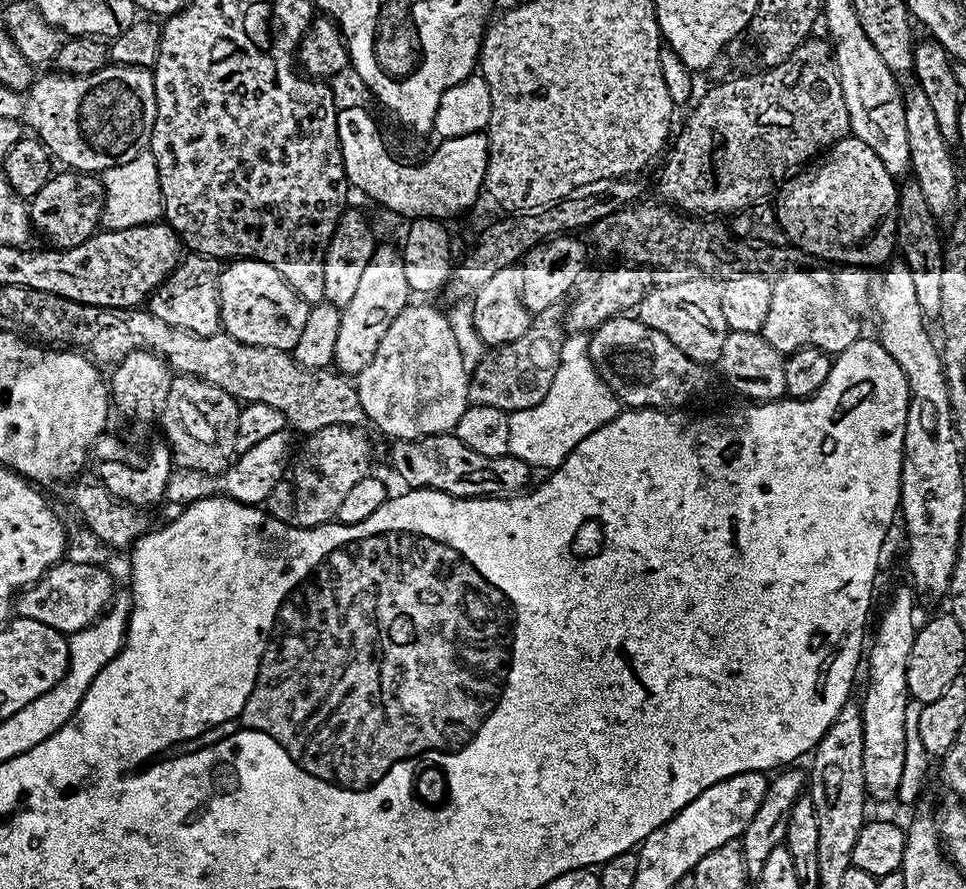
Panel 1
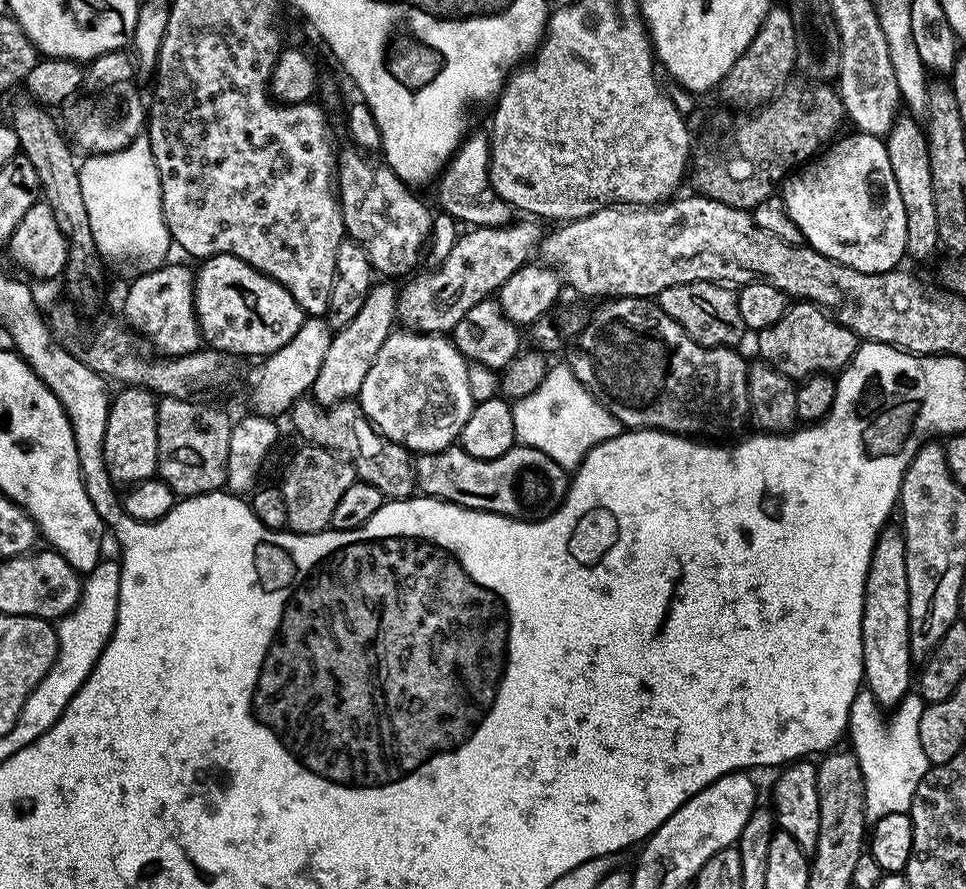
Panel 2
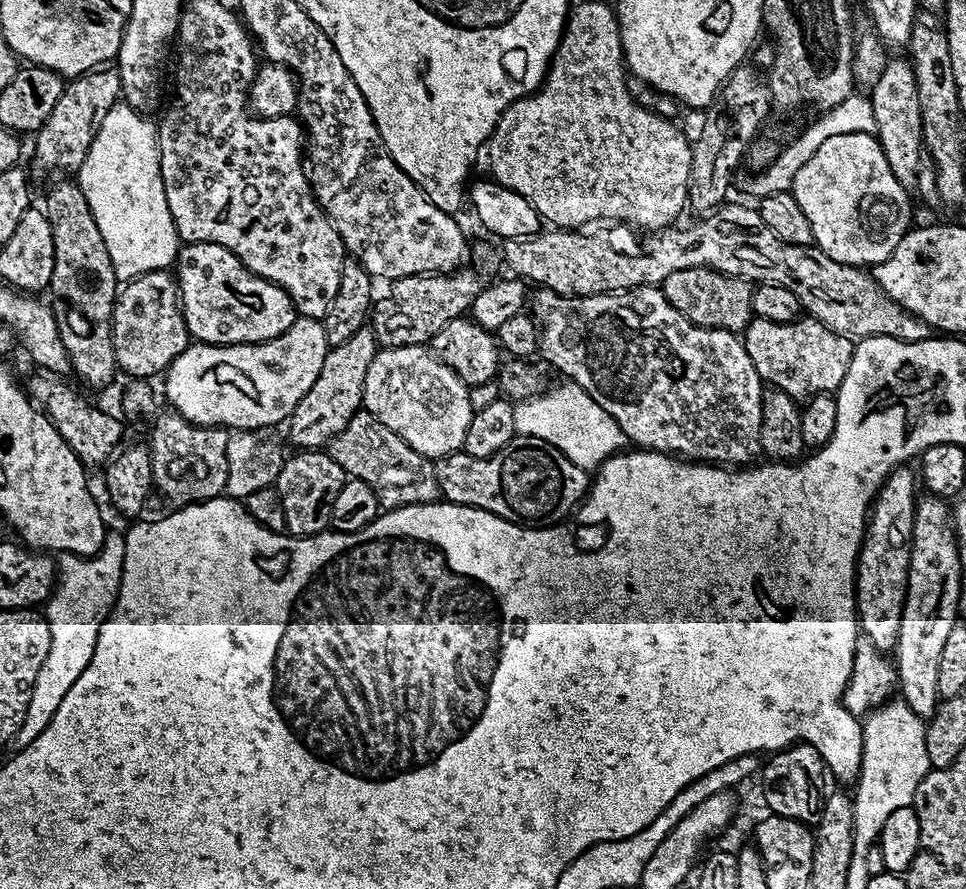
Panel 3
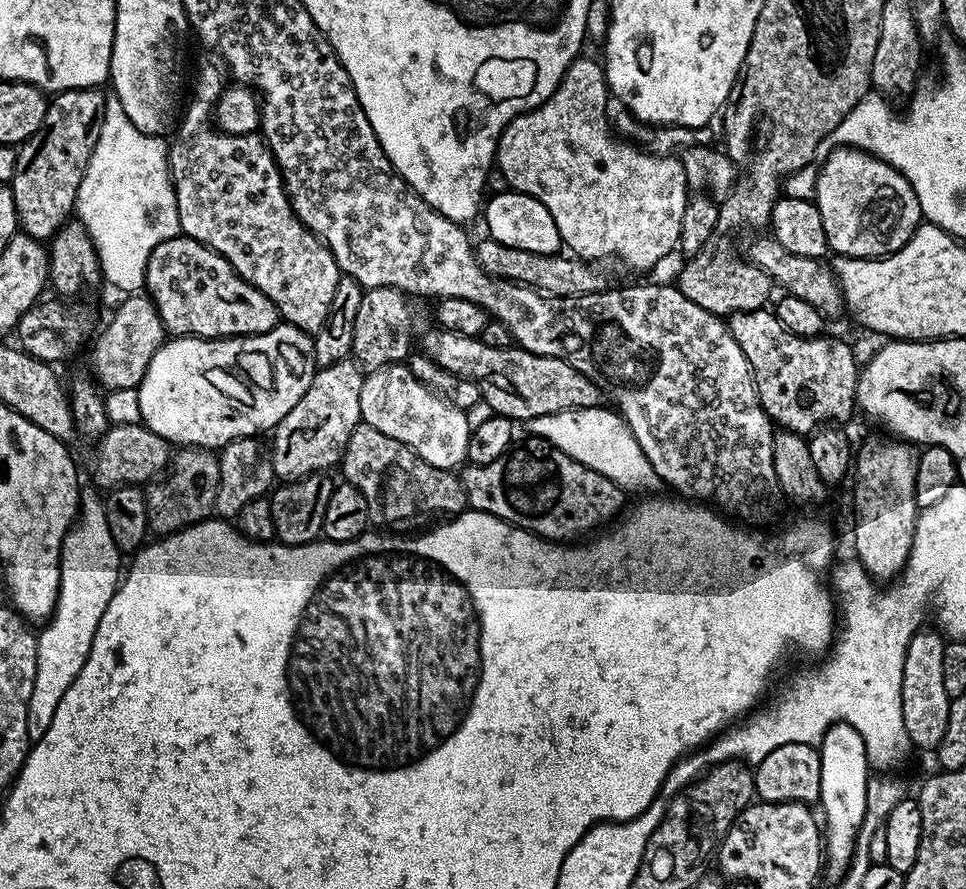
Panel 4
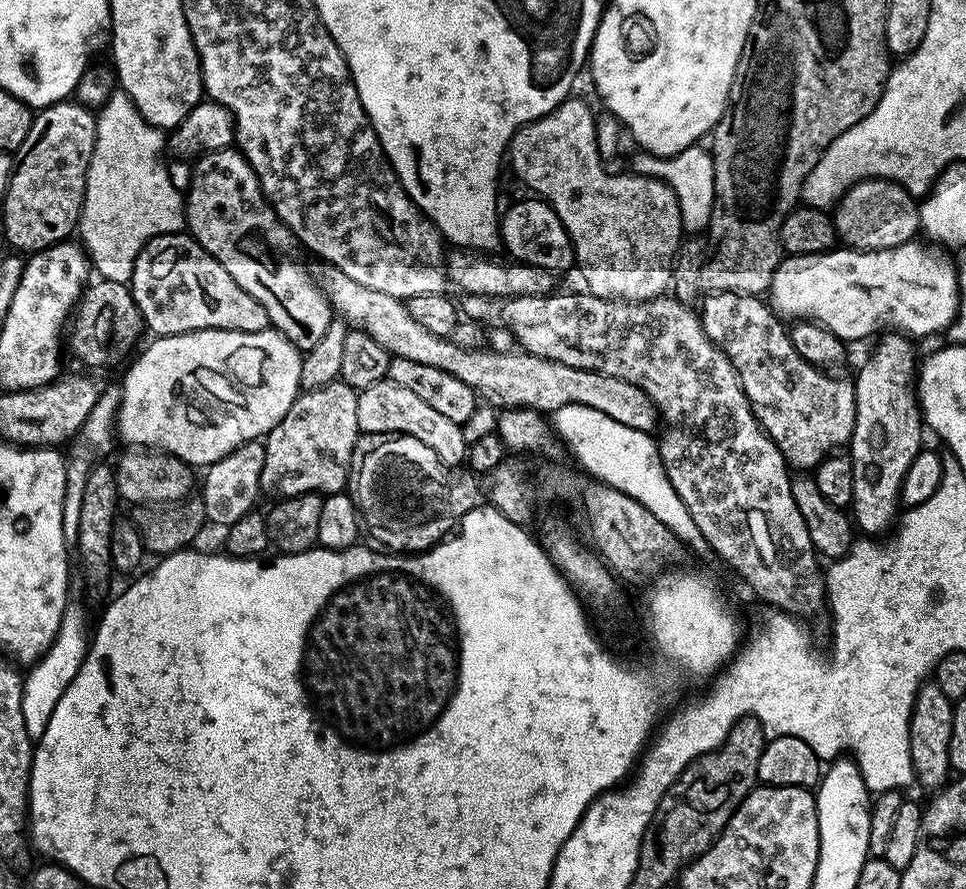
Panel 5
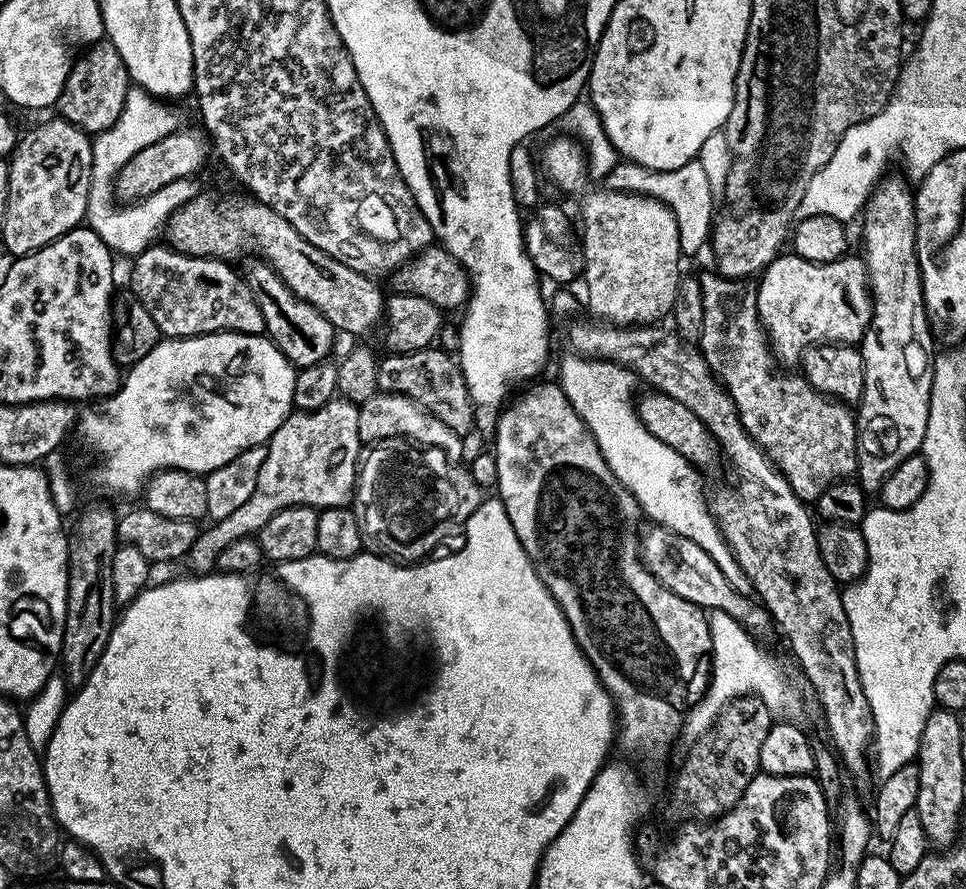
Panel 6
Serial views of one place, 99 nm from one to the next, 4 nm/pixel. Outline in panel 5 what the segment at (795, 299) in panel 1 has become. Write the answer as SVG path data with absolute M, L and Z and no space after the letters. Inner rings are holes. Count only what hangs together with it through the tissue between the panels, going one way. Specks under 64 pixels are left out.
M714 292L703 297L702 303L698 308L698 315L704 327L704 333L723 350L726 358L730 358L730 362L742 382L742 390L750 402L750 410L754 410L758 422L764 427L765 434L775 442L778 450L784 455L785 464L791 466L793 469L800 468L796 470L815 470L826 457L833 455L837 450L843 449L840 447L843 444L845 447L852 439L852 431L854 430L854 422L856 421L856 386L851 379L843 380L842 377L836 376L840 374L833 374L831 371L816 368L810 362L806 362L806 358L802 358L802 354L798 354L798 350L794 350L794 342L792 341L789 329L782 323L781 317L777 316L765 301L764 304L762 301L763 299L760 296L747 296L741 292Z

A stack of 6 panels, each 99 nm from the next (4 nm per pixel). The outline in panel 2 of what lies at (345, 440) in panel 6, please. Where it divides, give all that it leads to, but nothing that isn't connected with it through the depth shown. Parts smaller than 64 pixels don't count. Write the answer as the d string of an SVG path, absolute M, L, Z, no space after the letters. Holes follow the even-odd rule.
M373 283L368 291L366 302L362 302L362 310L345 328L335 329L330 350L326 350L326 358L322 358L322 370L318 370L318 378L312 383L311 395L316 403L325 406L337 404L340 400L350 400L360 395L362 382L366 382L366 374L370 374L370 366L374 366L374 358L378 358L378 350L382 350L382 342L391 336L397 323L395 283Z

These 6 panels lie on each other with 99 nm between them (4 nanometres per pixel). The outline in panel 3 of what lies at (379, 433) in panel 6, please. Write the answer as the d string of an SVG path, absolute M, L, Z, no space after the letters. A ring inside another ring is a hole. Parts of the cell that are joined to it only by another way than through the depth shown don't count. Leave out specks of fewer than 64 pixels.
M419 344L401 348L380 348L366 370L363 411L382 426L394 430L418 454L429 458L448 456L464 447L466 430L472 421L472 407L468 397L470 388L448 366L432 355L427 347Z

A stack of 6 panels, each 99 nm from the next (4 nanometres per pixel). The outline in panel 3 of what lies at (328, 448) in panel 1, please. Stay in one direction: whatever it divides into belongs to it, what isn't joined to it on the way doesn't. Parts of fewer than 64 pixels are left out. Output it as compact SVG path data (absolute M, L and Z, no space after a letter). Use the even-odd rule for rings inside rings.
M300 450L297 456L289 455L285 459L282 470L275 482L276 493L282 498L282 514L286 514L286 532L289 536L317 536L331 525L330 510L334 506L334 498L338 498L338 490L342 490L346 473L334 458L324 450Z

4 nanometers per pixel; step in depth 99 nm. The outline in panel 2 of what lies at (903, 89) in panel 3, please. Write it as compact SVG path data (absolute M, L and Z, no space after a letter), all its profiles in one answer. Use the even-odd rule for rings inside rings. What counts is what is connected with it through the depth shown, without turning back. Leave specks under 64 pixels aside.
M900 114L892 121L890 130L883 137L886 154L890 158L890 170L894 170L894 182L898 182L898 194L902 194L902 206L906 209L906 252L916 260L928 260L940 244L938 214L934 214L934 182L930 178L930 154L928 140L917 117Z

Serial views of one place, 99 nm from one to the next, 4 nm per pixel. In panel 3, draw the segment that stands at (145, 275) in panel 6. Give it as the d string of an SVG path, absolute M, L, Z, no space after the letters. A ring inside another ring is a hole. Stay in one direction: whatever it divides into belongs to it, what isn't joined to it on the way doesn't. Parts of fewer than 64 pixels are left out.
M185 243L176 254L174 279L180 293L180 311L184 313L184 321L188 327L189 337L191 337L193 341L201 344L261 344L267 340L278 338L286 330L290 330L292 323L298 319L296 305L292 303L290 297L288 297L277 284L272 284L269 280L264 280L261 276L255 276L248 268L245 268L243 262L241 262L233 252L217 244Z

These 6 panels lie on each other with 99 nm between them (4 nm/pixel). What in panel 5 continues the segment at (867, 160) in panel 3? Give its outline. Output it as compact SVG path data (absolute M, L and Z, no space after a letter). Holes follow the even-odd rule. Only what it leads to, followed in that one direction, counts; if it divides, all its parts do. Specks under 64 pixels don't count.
M859 180L834 208L837 237L857 250L897 248L921 231L920 205L901 184L892 180Z

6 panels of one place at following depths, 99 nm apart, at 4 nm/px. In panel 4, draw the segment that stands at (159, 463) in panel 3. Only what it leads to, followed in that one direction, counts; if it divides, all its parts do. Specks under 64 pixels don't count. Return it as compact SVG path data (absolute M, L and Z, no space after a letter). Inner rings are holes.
M185 448L171 457L170 467L162 478L147 485L144 493L148 531L157 537L173 536L184 528L201 524L216 511L220 462L215 451L207 448Z

